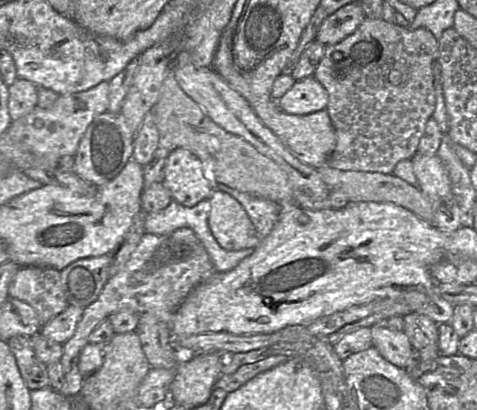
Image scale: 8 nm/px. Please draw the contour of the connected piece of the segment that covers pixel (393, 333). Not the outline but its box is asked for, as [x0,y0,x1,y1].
[371,323,414,368]

